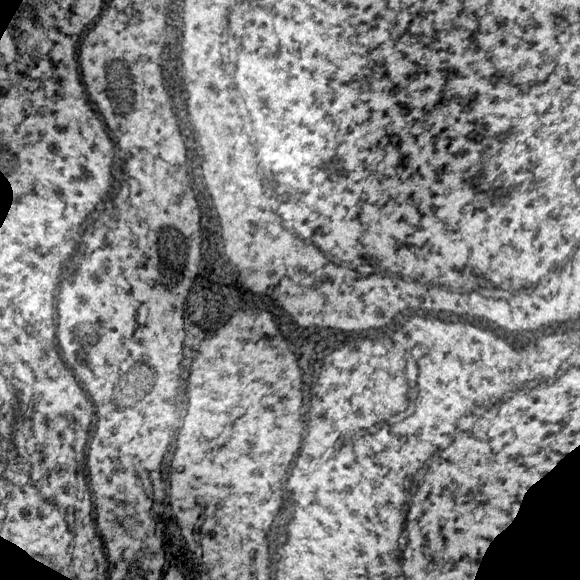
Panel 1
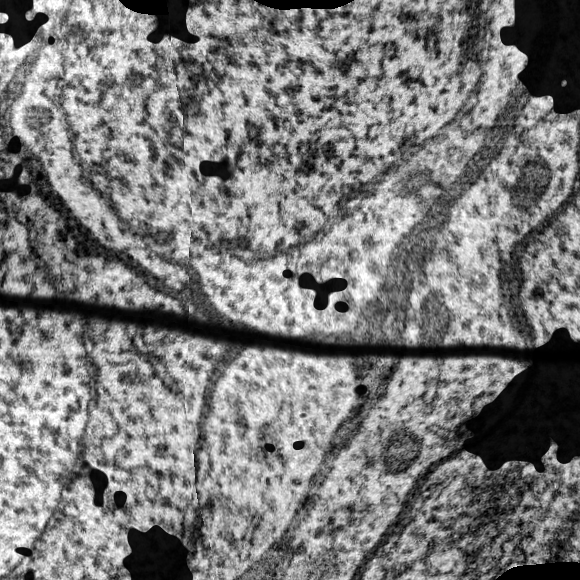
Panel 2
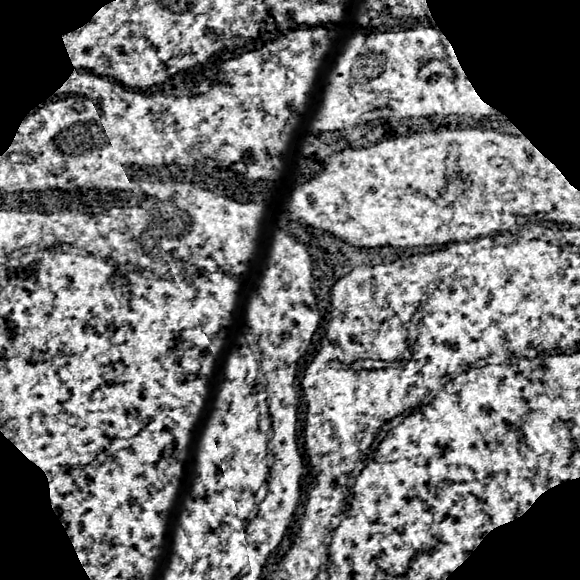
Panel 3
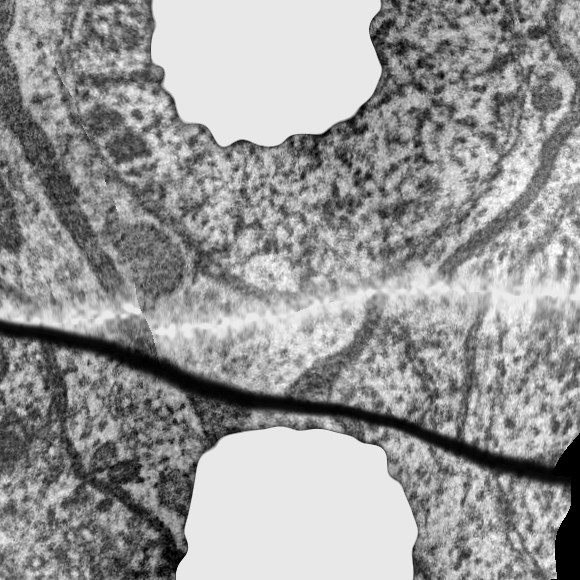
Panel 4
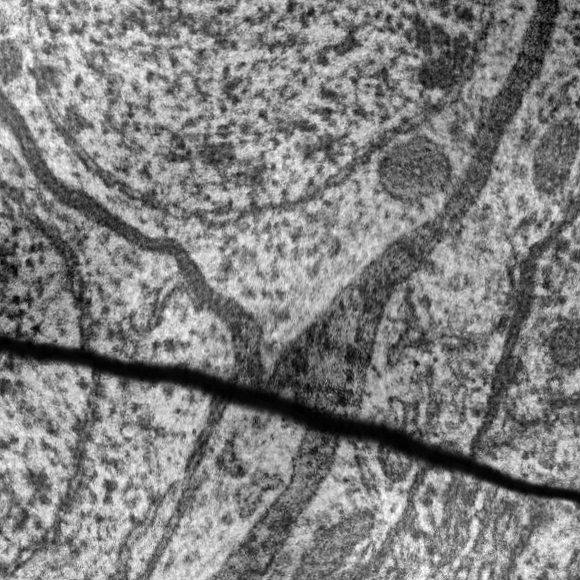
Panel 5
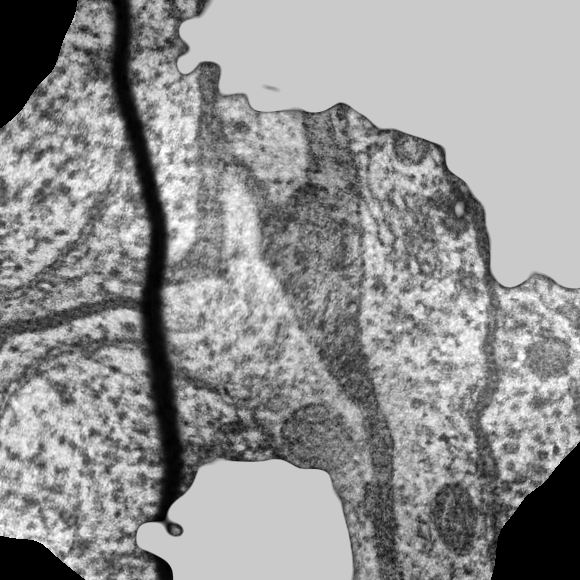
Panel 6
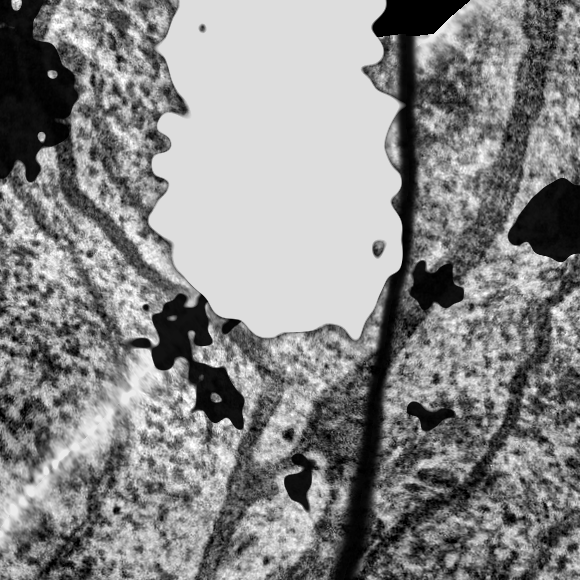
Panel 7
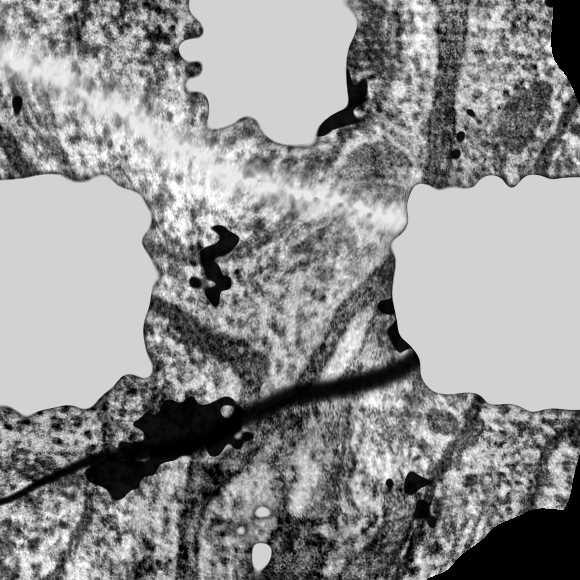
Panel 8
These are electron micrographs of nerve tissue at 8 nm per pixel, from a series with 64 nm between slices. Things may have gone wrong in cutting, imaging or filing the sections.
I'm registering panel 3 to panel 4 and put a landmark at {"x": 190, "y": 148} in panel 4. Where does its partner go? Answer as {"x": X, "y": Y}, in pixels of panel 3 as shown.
{"x": 97, "y": 326}

